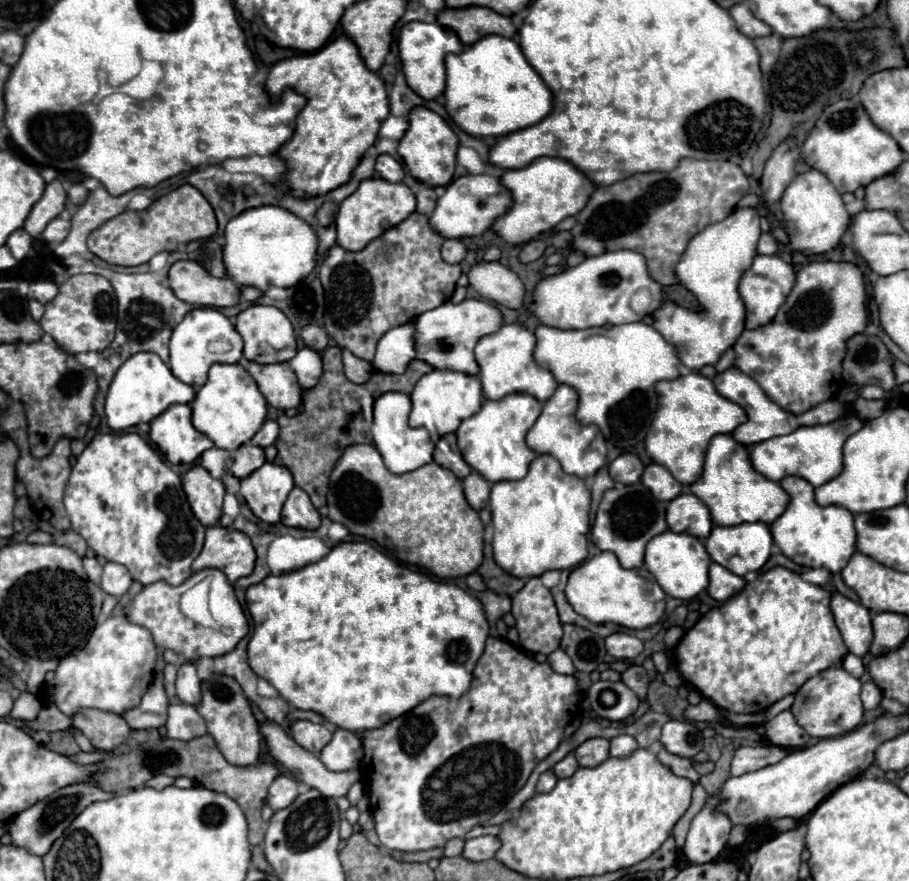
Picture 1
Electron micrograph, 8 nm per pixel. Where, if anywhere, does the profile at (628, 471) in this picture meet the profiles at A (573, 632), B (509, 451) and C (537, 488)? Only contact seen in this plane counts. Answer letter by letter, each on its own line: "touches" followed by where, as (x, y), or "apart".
A: apart
B: apart
C: apart

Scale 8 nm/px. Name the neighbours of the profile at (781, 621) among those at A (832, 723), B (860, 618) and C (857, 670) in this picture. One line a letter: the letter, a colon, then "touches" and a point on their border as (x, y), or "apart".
A: touches (815, 675)
B: touches (836, 625)
C: touches (843, 658)

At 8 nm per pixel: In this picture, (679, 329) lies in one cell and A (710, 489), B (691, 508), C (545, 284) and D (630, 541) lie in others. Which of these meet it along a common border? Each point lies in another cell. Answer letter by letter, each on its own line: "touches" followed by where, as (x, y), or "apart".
A: apart
B: apart
C: touches (682, 305)
D: apart

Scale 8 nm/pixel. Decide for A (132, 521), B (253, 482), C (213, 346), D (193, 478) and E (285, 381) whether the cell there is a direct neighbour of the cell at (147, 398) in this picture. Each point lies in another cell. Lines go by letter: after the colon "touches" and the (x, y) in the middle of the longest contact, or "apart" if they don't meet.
A: touches (123, 430)
B: apart
C: touches (179, 379)
D: apart
E: apart

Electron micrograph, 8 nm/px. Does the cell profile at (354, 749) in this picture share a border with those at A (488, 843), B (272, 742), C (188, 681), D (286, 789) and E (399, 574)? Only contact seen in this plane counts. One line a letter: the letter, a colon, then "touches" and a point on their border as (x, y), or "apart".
A: apart
B: touches (332, 769)
C: apart
D: apart
E: touches (347, 729)

